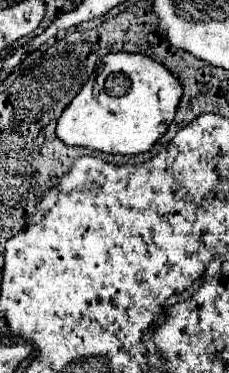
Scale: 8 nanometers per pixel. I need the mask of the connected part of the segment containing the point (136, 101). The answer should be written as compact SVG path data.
M110 53L98 61L96 73L92 73L88 83L62 111L56 135L66 145L88 147L104 153L146 153L172 123L180 97L182 87L164 65L142 53Z

